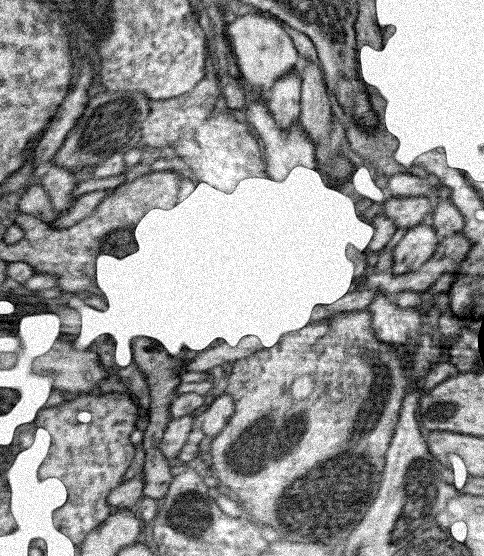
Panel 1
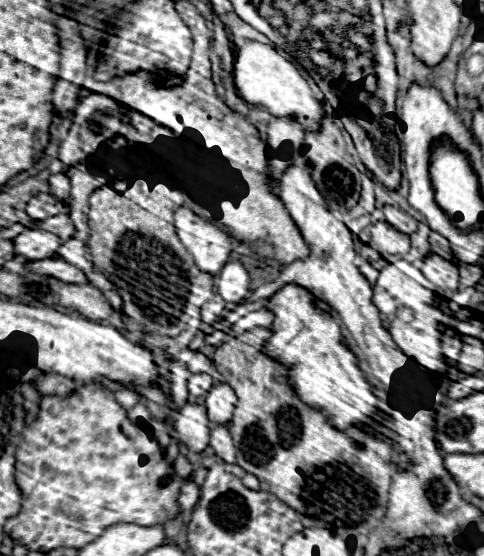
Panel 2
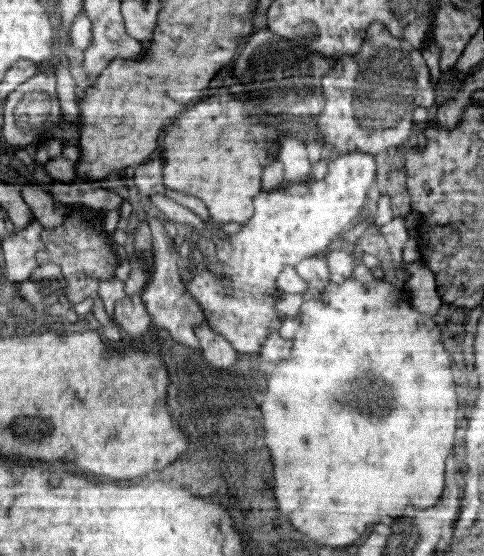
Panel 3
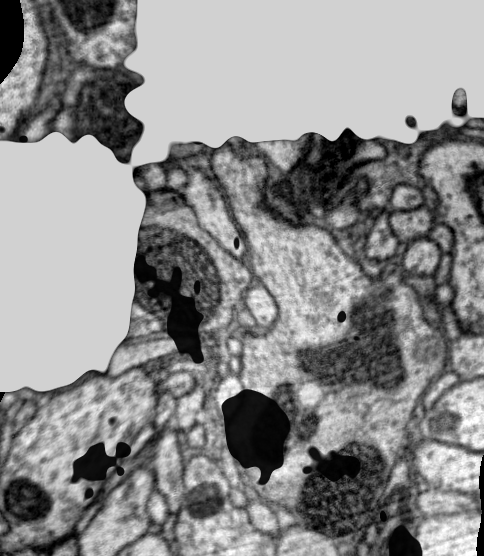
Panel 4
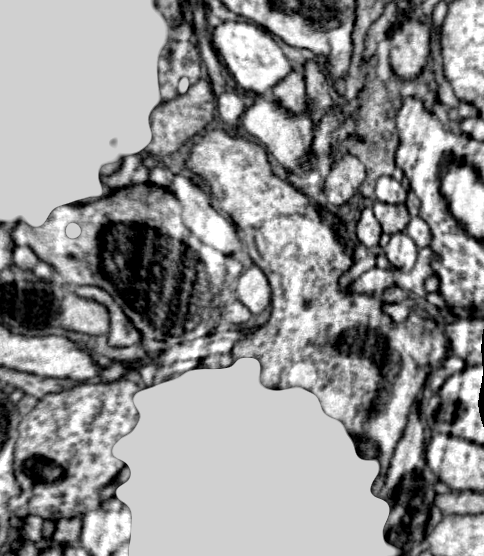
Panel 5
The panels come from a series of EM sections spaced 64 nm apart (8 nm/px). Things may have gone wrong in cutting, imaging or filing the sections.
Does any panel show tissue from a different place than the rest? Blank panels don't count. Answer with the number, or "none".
3

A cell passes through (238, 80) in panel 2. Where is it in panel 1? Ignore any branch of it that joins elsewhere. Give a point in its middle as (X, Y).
(264, 49)

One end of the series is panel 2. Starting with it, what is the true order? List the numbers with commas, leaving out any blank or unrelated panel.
2, 1, 5, 4

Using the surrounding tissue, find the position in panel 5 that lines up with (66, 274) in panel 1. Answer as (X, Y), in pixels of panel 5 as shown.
(72, 261)

